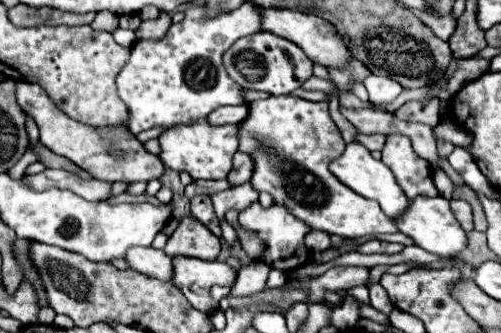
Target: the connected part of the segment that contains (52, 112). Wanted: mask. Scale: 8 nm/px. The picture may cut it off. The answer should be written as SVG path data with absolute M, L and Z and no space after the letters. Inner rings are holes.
M16 82L16 100L26 116L30 116L38 130L40 130L40 142L52 150L58 156L64 156L72 160L76 166L92 174L94 178L102 178L108 182L150 182L154 178L160 178L164 172L164 164L156 154L150 154L144 144L126 128L126 126L104 126L94 128L88 124L82 124L78 120L68 118L62 114L50 98L46 98L46 92L38 84L30 82Z

